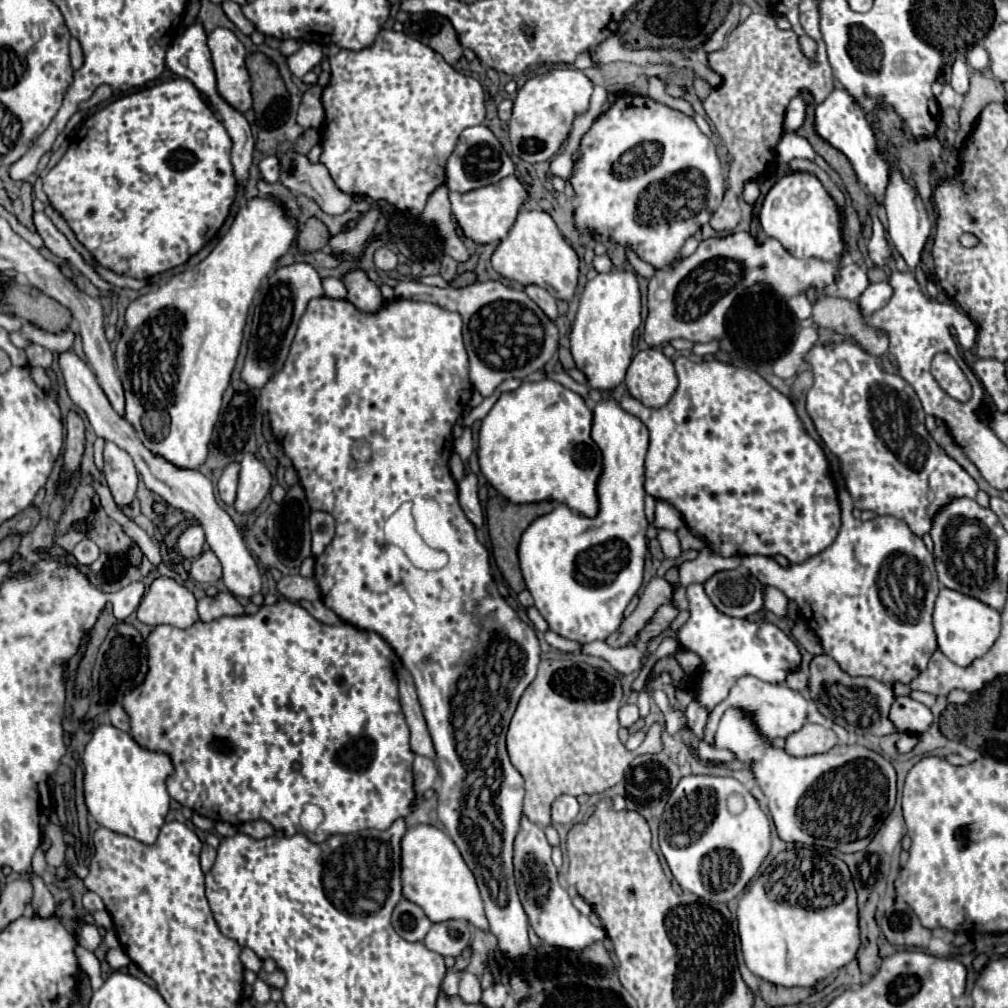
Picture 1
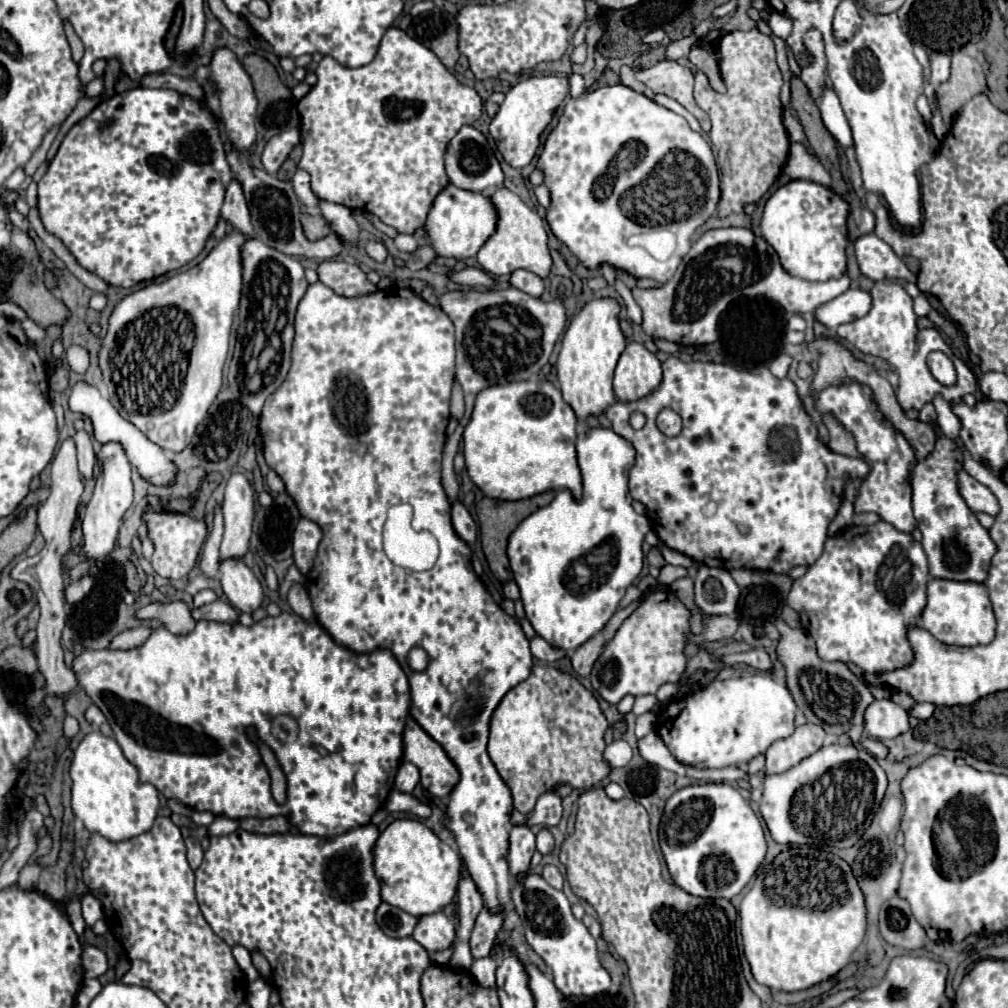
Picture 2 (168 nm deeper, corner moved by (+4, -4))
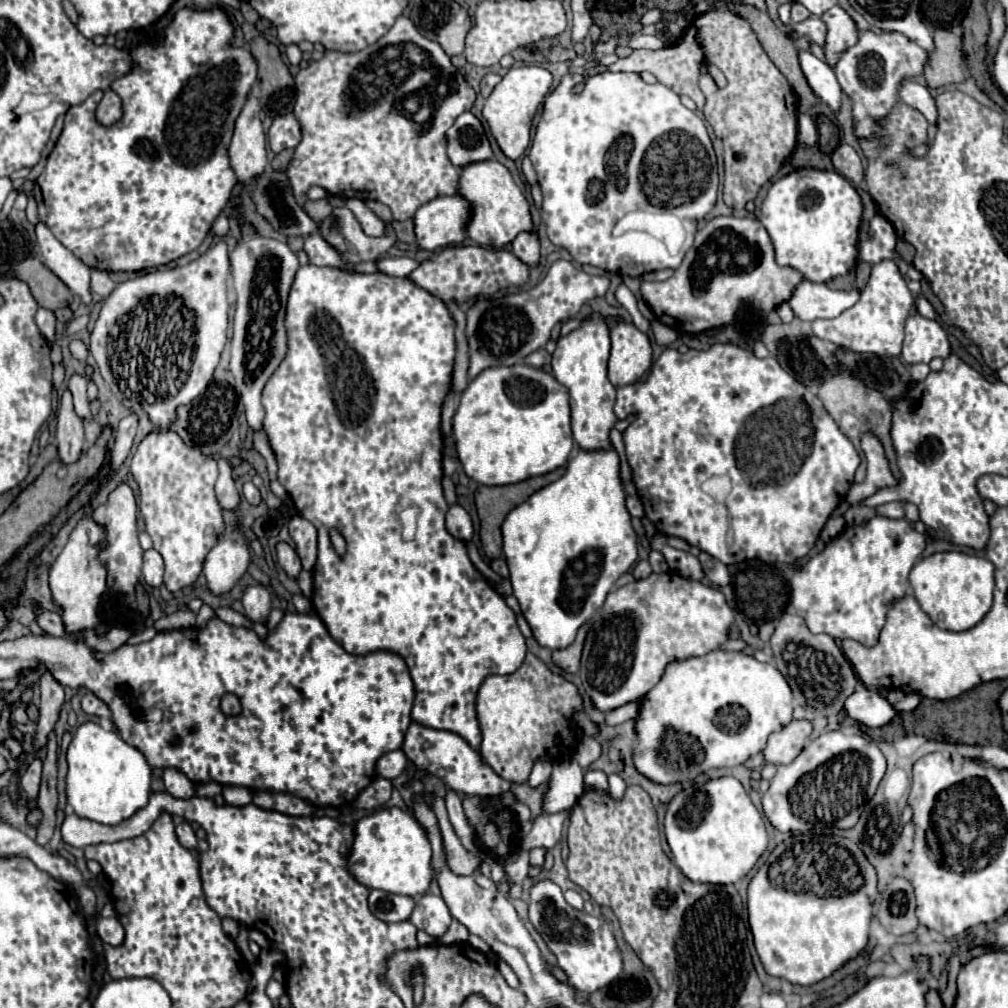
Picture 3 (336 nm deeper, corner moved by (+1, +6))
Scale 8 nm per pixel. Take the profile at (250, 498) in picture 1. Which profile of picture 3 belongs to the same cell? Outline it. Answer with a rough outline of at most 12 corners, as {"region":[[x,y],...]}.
{"region":[[220,536],[204,562],[208,590],[230,592],[250,566],[246,536]]}

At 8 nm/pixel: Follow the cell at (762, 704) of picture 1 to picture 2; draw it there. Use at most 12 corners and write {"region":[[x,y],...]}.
{"region":[[747,674],[661,710],[685,764],[739,766],[791,736],[785,682]]}

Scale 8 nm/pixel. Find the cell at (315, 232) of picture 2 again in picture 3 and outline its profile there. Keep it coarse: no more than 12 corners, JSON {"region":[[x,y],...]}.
{"region":[[308,200],[304,210],[314,222],[332,212],[328,200]]}

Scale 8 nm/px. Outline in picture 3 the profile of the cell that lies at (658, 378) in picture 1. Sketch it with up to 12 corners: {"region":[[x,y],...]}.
{"region":[[622,322],[610,330],[608,380],[640,380],[652,364],[648,336]]}

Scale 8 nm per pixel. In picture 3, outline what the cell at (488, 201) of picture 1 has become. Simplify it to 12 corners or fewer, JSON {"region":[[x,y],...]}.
{"region":[[454,194],[420,206],[422,250],[460,244],[470,204]]}

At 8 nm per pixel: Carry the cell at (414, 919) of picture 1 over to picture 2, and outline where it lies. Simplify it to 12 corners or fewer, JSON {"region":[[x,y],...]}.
{"region":[[387,902],[377,924],[391,938],[407,938],[419,920]]}

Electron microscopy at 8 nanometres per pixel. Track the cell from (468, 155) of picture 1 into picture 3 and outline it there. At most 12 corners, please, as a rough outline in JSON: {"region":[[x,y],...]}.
{"region":[[472,112],[446,132],[448,158],[458,168],[492,158]]}

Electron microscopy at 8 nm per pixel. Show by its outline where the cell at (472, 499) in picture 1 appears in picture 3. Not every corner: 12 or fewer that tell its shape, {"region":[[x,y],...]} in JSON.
{"region":[[462,506],[446,512],[446,530],[454,538],[472,538],[472,520]]}

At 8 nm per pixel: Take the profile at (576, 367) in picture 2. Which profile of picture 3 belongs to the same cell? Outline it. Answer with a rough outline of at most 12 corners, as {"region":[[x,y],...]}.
{"region":[[600,314],[560,338],[554,378],[570,392],[572,436],[610,450],[616,388]]}

